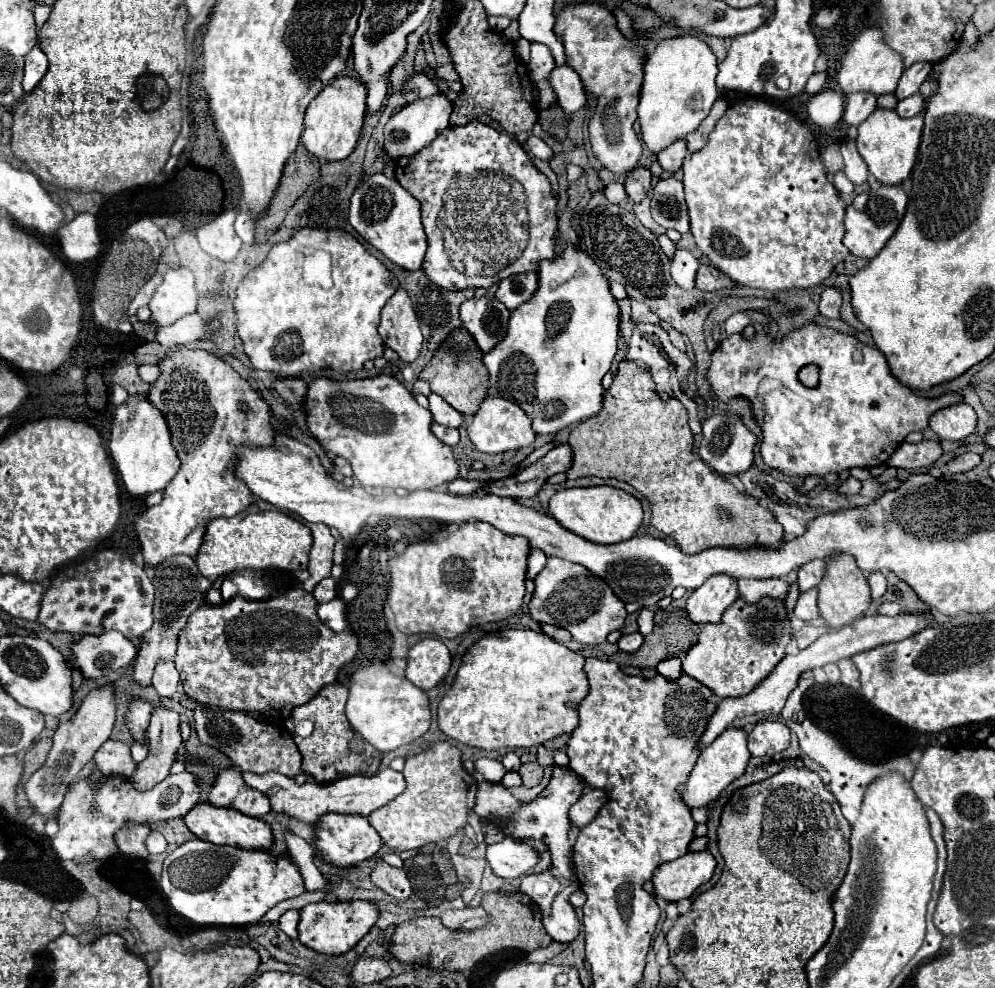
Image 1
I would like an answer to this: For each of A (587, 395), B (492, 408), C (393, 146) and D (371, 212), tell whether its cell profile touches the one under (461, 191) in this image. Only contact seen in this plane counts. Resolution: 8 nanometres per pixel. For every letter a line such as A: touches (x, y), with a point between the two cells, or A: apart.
A: touches (544, 259)
B: apart
C: touches (422, 147)
D: touches (420, 217)

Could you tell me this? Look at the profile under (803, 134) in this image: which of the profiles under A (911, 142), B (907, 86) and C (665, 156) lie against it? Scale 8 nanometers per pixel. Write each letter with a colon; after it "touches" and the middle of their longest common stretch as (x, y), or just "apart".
A: apart
B: apart
C: touches (682, 163)

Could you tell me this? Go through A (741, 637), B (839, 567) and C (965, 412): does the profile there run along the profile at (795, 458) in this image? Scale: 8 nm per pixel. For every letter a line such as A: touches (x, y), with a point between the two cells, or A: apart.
A: apart
B: apart
C: touches (940, 409)

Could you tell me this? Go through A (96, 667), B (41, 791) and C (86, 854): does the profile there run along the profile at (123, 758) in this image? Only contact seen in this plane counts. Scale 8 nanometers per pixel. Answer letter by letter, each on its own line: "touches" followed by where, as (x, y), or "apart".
A: apart
B: touches (99, 748)
C: touches (117, 774)

